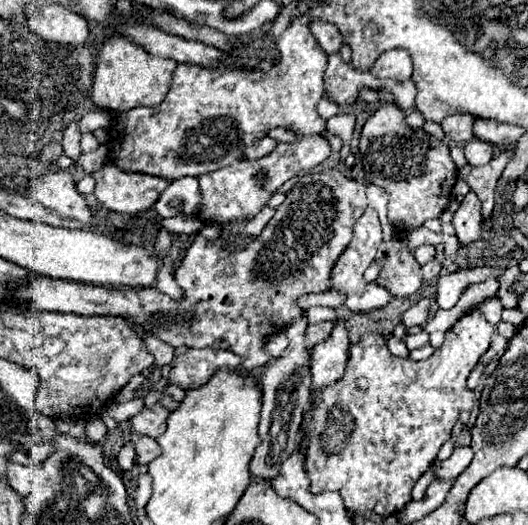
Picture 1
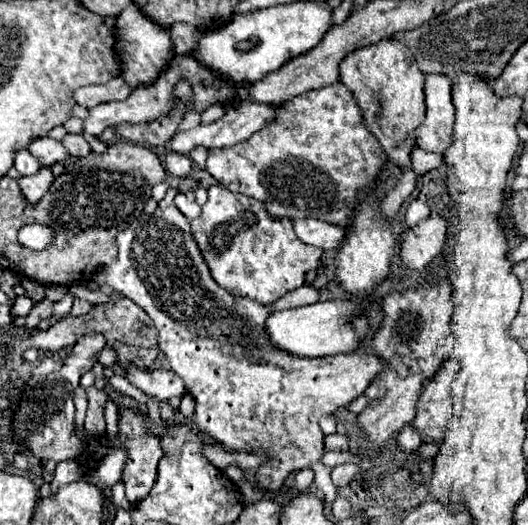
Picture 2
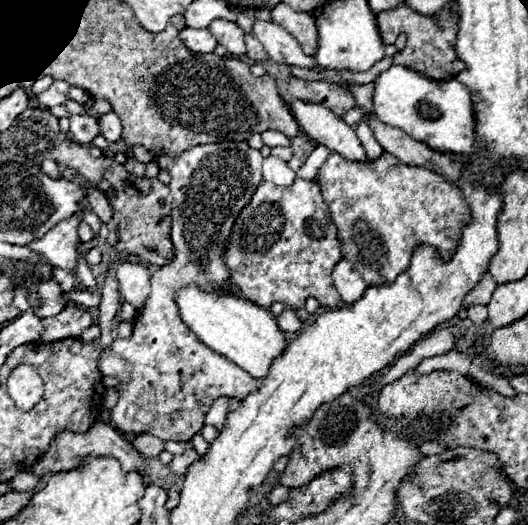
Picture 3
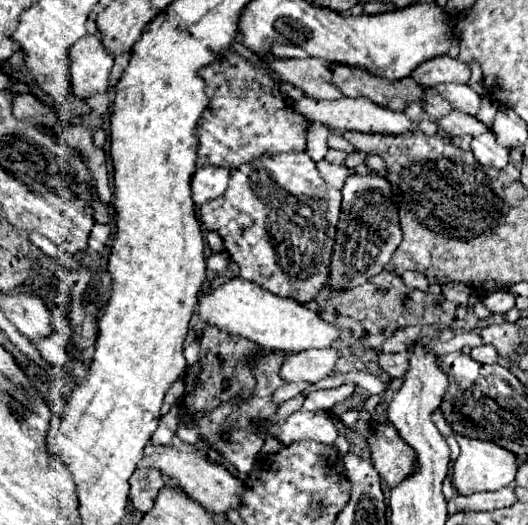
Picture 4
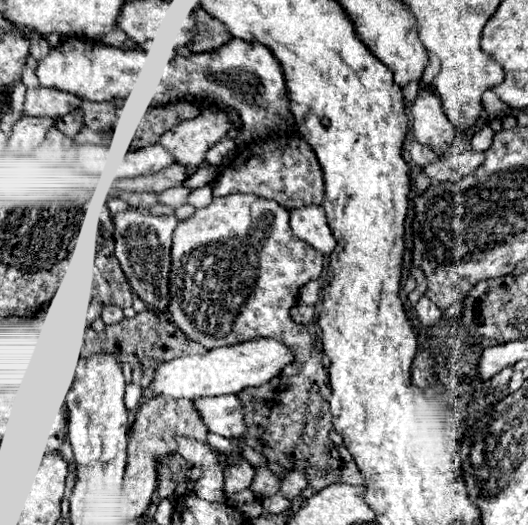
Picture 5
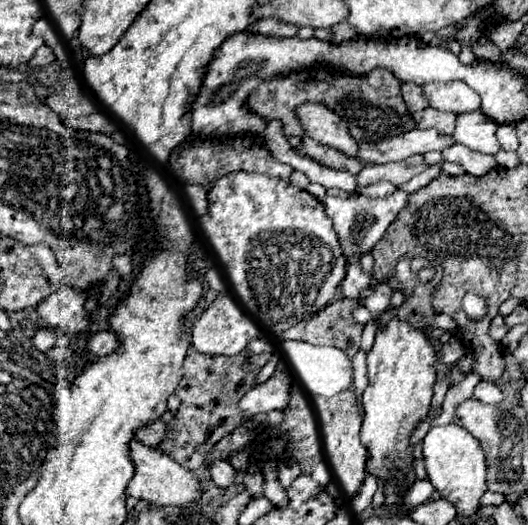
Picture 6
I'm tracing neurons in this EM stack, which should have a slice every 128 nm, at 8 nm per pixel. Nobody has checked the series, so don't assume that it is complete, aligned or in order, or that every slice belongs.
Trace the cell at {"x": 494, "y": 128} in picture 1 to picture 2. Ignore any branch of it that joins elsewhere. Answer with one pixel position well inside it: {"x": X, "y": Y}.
{"x": 48, "y": 152}

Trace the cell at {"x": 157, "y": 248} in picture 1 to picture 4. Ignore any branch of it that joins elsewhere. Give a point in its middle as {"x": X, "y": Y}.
{"x": 246, "y": 117}

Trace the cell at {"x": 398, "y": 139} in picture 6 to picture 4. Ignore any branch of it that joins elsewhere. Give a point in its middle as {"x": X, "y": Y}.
{"x": 360, "y": 114}

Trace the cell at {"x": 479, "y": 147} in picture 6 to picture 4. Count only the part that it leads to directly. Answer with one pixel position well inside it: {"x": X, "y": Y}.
{"x": 462, "y": 97}

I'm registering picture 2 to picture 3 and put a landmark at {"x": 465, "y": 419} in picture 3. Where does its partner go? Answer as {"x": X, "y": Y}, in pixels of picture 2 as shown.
{"x": 498, "y": 235}

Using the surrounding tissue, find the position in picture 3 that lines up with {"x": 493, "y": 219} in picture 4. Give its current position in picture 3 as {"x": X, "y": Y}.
{"x": 146, "y": 75}

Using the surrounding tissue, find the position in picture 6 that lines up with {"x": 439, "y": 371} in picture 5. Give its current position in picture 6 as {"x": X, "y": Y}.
{"x": 75, "y": 338}

